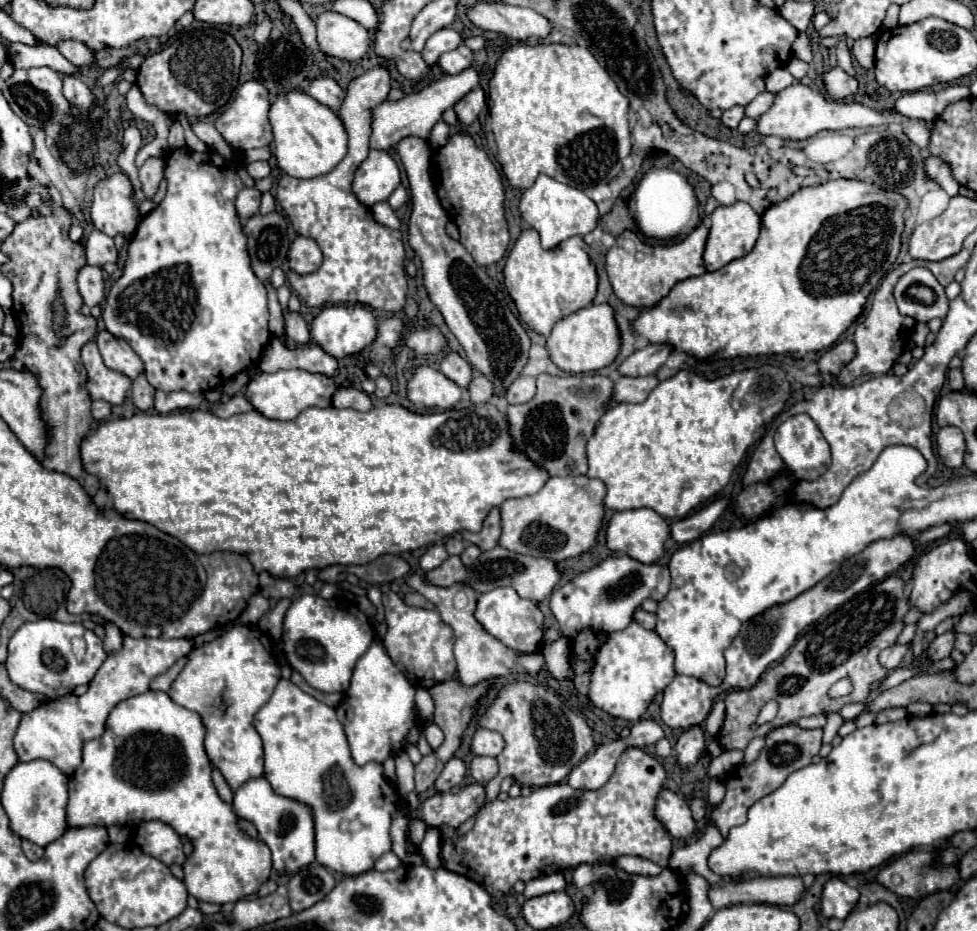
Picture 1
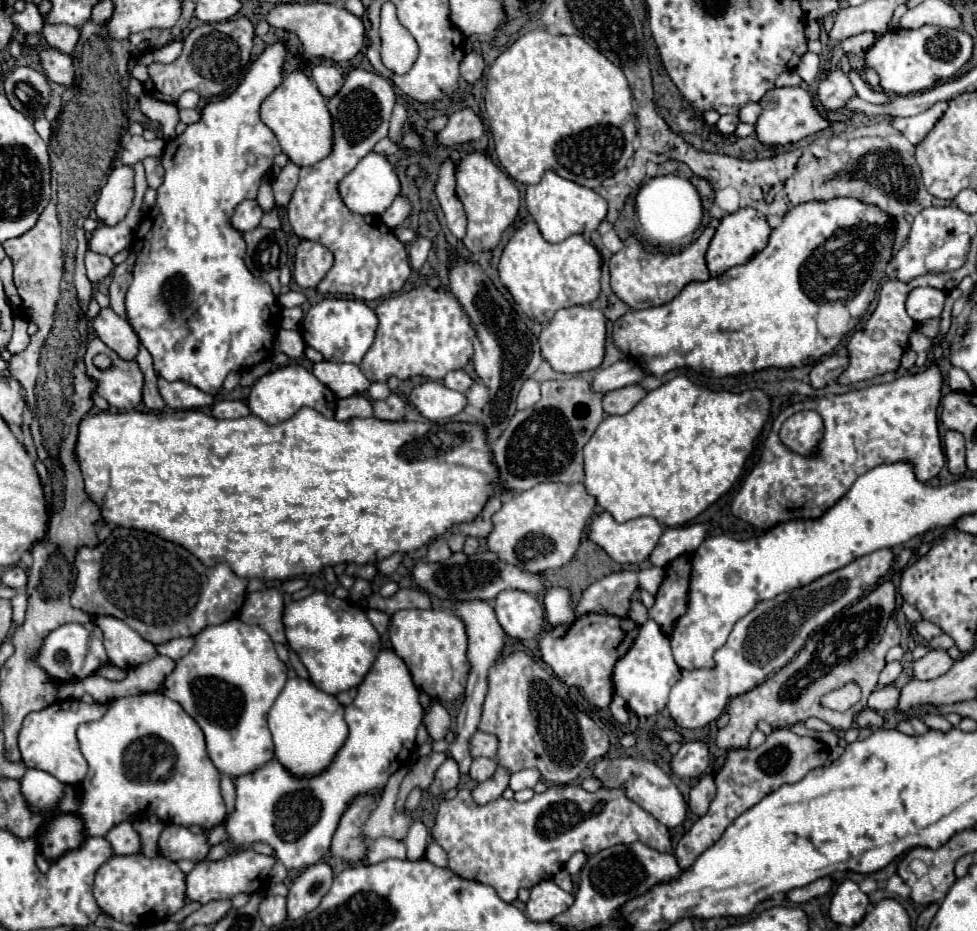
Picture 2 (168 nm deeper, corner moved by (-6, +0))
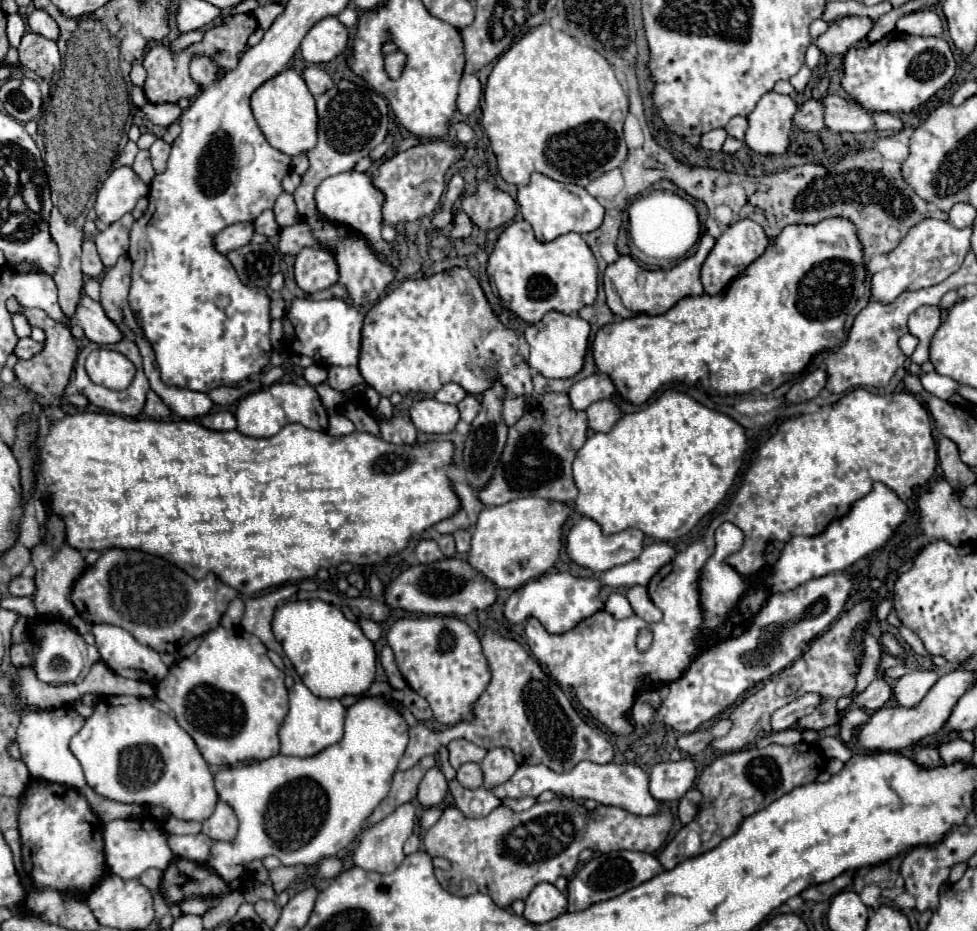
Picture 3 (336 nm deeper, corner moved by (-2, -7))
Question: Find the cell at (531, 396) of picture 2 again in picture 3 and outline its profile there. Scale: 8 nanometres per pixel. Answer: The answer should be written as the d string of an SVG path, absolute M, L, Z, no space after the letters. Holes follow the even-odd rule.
M506 395L504 397L504 403L502 403L502 415L504 415L504 423L510 427L514 425L522 415L524 415L524 409L526 409L526 401L522 397L514 397L514 395Z

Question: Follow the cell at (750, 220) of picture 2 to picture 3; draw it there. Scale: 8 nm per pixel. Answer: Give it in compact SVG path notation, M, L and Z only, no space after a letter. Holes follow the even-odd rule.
M744 219L744 221L738 221L734 225L730 225L718 239L716 239L716 245L714 249L710 251L708 259L704 261L702 265L702 285L704 285L704 293L706 295L718 295L722 291L726 291L726 287L752 263L756 261L768 247L768 237L764 233L764 229L750 221L750 219Z

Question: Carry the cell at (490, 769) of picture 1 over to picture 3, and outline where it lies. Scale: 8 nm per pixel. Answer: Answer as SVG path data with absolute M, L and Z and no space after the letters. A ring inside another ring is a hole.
M464 763L458 771L456 771L456 779L462 787L466 789L478 789L482 785L482 769L478 763Z

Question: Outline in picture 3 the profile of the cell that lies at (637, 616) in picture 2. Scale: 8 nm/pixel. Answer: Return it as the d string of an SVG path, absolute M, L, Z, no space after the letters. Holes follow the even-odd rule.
M612 593L612 595L608 597L604 609L606 609L610 615L614 615L616 619L626 619L626 617L630 617L630 615L634 613L632 607L630 607L630 603L628 603L628 599L626 599L624 595L620 595L620 593Z

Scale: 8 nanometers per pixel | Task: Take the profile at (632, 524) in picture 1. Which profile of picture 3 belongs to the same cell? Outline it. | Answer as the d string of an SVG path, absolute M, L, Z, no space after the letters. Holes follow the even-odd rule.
M582 517L580 521L576 521L572 525L572 529L566 535L566 555L580 567L586 567L594 573L602 573L608 571L616 565L628 563L632 559L636 559L636 555L640 555L644 547L644 535L638 529L626 529L614 535L604 535L600 525L588 517Z

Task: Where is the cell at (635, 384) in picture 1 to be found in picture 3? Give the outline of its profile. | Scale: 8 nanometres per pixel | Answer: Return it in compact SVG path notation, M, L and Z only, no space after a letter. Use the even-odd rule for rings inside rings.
M596 401L586 409L588 427L596 433L608 433L620 419L620 409L612 401Z

